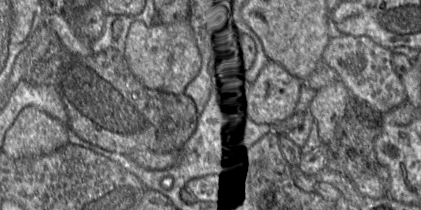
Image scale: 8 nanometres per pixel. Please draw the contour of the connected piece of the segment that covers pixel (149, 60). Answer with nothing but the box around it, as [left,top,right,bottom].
[123,19,202,94]

